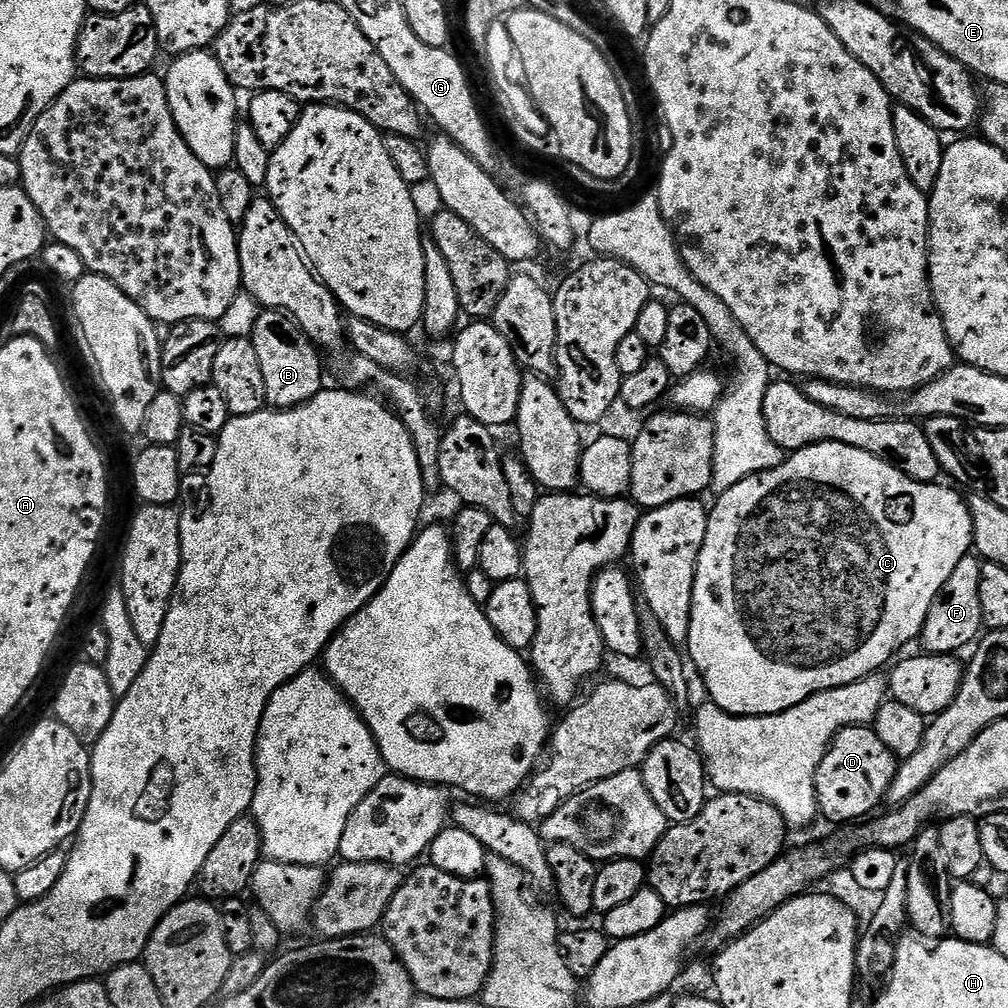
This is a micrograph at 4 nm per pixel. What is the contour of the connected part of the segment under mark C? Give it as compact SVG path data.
M828 441L797 448L774 470L754 474L738 482L738 486L730 486L730 490L719 493L715 497L716 505L711 505L706 542L702 542L702 550L698 554L690 634L686 645L691 667L696 667L704 679L707 699L731 716L778 714L806 702L806 698L814 694L853 684L879 673L880 667L884 663L887 665L899 648L906 647L911 640L915 641L926 622L926 614L930 614L930 606L934 606L934 598L938 598L942 586L946 586L946 578L954 574L954 566L958 566L958 562L962 562L962 558L974 548L972 515L967 499L963 495L960 497L961 493L955 487L943 488L942 485L940 482L920 484L902 474L893 464L887 464L874 454L866 454L866 450Z

